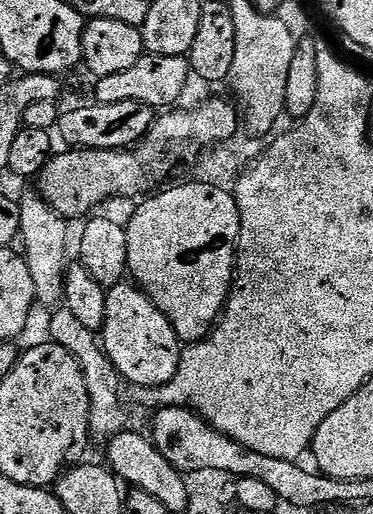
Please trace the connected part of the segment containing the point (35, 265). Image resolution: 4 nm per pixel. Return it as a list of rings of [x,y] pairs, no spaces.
[[[35,188],[28,189],[18,197],[20,206],[20,236],[24,241],[22,255],[30,267],[30,275],[34,278],[34,291],[37,302],[41,306],[56,307],[64,299],[64,275],[68,258],[68,225],[64,217]]]

